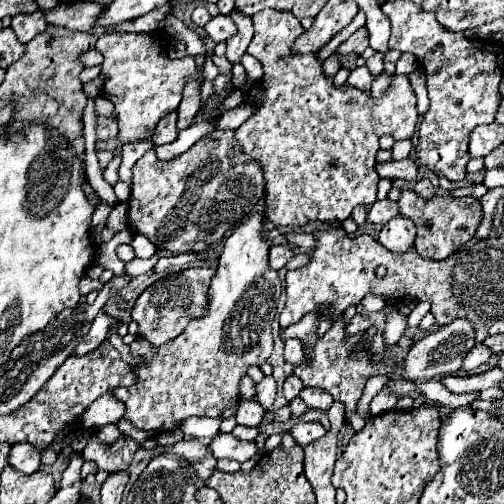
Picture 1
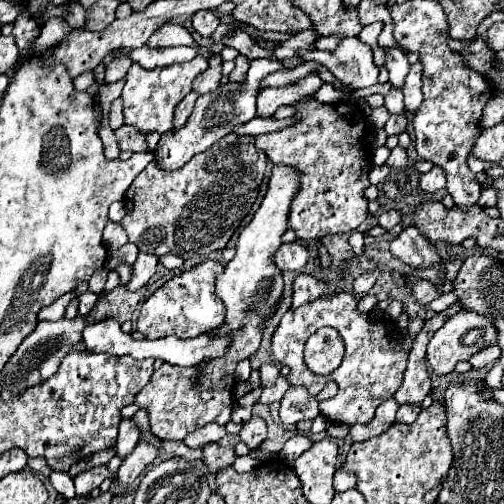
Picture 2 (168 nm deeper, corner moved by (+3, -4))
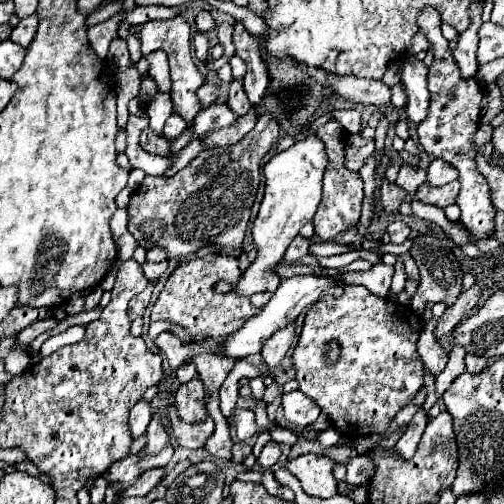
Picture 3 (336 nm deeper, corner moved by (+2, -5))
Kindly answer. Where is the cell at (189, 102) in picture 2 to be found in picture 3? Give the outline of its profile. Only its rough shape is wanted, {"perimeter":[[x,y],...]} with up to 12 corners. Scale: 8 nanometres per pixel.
{"perimeter":[[205,82],[197,90],[203,108],[219,98],[219,84]]}

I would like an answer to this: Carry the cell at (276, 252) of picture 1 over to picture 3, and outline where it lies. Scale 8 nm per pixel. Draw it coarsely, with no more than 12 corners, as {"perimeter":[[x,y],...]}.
{"perimeter":[[293,238],[285,252],[287,264],[299,262],[309,254],[311,240]]}

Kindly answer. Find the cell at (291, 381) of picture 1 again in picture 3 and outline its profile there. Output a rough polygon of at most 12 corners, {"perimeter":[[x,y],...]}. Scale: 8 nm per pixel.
{"perimeter":[[299,390],[283,396],[287,422],[313,424],[321,408]]}

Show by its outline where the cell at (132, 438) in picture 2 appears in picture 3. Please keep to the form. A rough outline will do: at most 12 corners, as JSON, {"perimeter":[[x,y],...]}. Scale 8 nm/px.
{"perimeter":[[139,400],[131,408],[129,426],[139,438],[151,422],[151,404]]}

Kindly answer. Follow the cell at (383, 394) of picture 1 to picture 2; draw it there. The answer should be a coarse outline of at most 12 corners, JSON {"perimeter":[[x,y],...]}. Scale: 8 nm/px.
{"perimeter":[[436,313],[414,337],[396,403],[422,403],[430,393],[426,341],[446,317]]}

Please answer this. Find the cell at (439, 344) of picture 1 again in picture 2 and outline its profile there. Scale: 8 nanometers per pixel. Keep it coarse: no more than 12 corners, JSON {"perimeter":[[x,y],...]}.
{"perimeter":[[458,311],[428,341],[436,375],[496,343],[486,317]]}

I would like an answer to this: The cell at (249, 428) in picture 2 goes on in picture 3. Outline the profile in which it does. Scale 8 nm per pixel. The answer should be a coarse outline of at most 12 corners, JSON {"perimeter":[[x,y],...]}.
{"perimeter":[[269,442],[259,456],[263,468],[271,468],[281,458],[279,444]]}

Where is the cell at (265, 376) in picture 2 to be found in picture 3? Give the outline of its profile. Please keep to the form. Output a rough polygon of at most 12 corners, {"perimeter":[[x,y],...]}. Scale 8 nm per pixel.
{"perimeter":[[295,320],[265,340],[261,356],[269,370],[281,364],[295,338]]}

